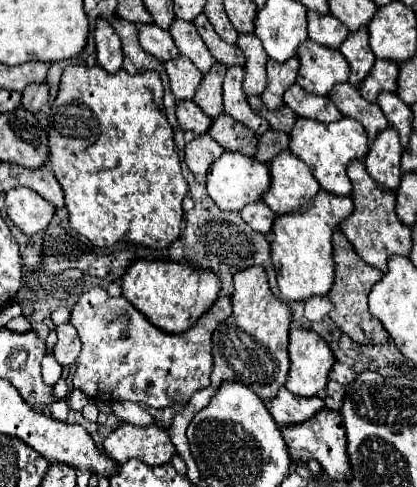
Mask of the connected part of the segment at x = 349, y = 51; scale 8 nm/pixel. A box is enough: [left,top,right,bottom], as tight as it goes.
[339,27,375,87]

